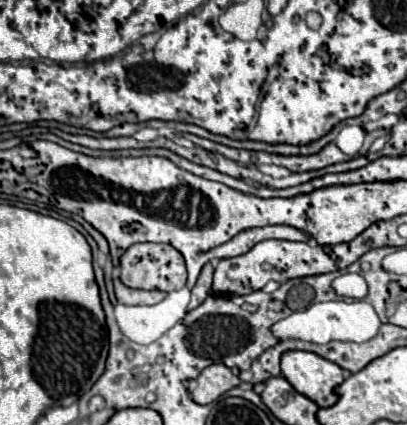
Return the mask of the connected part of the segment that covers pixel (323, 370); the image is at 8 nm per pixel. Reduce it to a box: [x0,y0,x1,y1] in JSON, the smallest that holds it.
[281,352,343,408]

